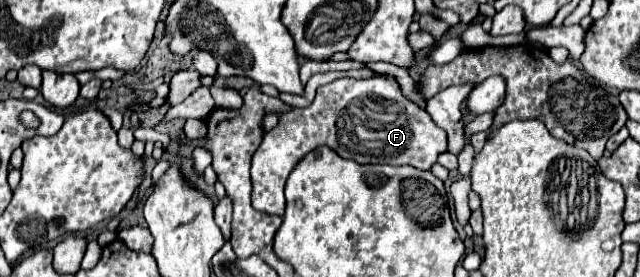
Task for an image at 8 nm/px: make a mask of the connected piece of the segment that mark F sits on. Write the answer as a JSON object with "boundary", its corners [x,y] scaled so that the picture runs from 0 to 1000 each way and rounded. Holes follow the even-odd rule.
{"boundary":[[[580,278],[580,285],[523,285],[520,300],[502,307],[495,321],[495,343],[489,372],[477,394],[455,394],[452,408],[442,408],[436,422],[433,458],[427,458],[420,480],[411,487],[411,509],[405,538],[395,560],[395,596],[392,596],[392,646],[395,646],[395,747],[402,762],[420,769],[420,776],[442,776],[445,769],[445,704],[442,675],[445,653],[458,610],[458,596],[467,588],[486,538],[495,538],[498,523],[514,523],[527,560],[539,574],[552,574],[558,588],[602,588],[602,596],[642,596],[648,610],[673,610],[683,588],[683,567],[698,545],[698,480],[680,451],[673,415],[642,372],[639,357],[630,350],[620,292],[614,278]],[[583,357],[583,394],[580,379],[570,379],[570,365]],[[530,408],[536,415],[536,487],[530,502],[527,487],[527,430]],[[583,437],[583,473],[567,473],[567,451],[577,451]]]}

